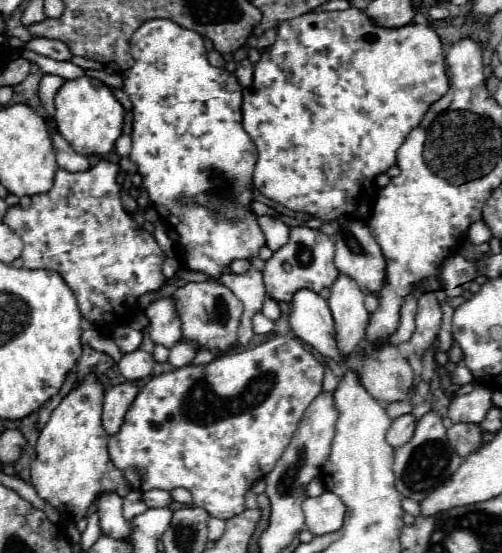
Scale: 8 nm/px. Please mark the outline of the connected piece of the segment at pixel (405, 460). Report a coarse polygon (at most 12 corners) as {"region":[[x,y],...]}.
{"region":[[426,412],[394,452],[396,488],[424,500],[462,464]]}

